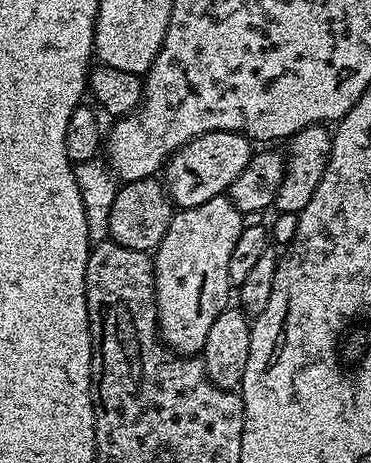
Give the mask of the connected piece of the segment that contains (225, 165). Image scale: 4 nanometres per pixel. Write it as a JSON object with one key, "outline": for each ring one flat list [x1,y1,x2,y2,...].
{"outline":[[211,131,207,135,199,135,169,156,163,170,163,181,168,188,169,198,178,210,183,210,199,207,199,203,207,203,228,194,231,183,235,183,239,173,249,165,254,152,254,142,243,133]]}

